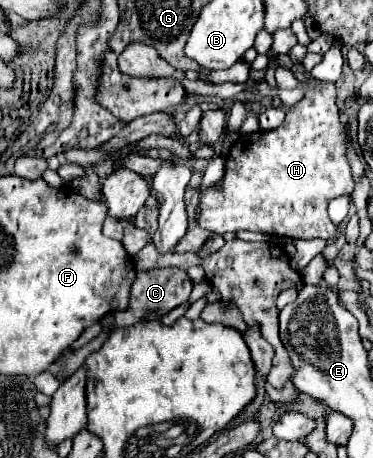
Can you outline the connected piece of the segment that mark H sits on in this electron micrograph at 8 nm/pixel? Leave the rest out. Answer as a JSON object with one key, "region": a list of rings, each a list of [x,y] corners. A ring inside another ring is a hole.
{"region":[[[323,82],[315,90],[307,90],[303,100],[289,108],[285,122],[271,132],[255,132],[241,136],[225,162],[221,188],[217,184],[199,190],[199,226],[217,234],[251,230],[271,236],[287,238],[335,238],[337,226],[327,216],[327,204],[333,198],[353,192],[353,176],[347,160],[347,134],[339,122],[339,108],[335,104],[335,84]]]}

